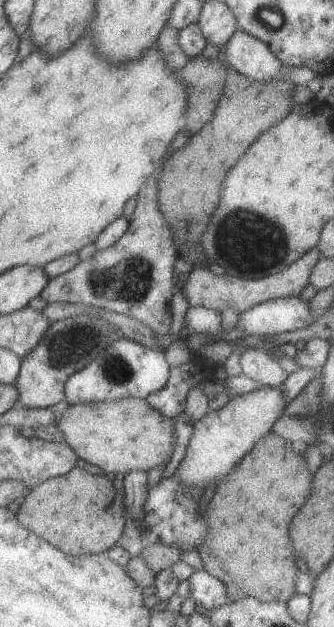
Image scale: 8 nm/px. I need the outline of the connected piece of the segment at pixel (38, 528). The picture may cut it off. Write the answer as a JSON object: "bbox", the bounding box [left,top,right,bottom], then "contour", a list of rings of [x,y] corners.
{"bbox":[18,465,127,556],"contour":[[[80,465],[66,476],[52,477],[33,488],[18,512],[19,521],[69,554],[80,556],[107,553],[120,544],[127,529],[126,496],[116,488],[113,481],[113,476],[92,474]]]}

